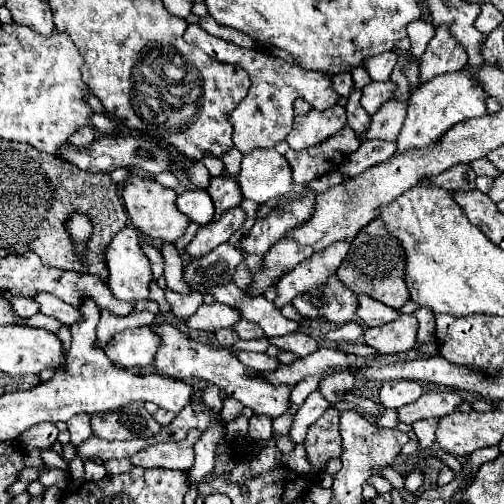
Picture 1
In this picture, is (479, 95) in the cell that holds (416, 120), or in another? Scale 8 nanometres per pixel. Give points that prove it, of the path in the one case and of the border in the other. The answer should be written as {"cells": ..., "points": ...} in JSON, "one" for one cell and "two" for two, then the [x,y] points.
{"cells":"one","points":[[437,106]]}

